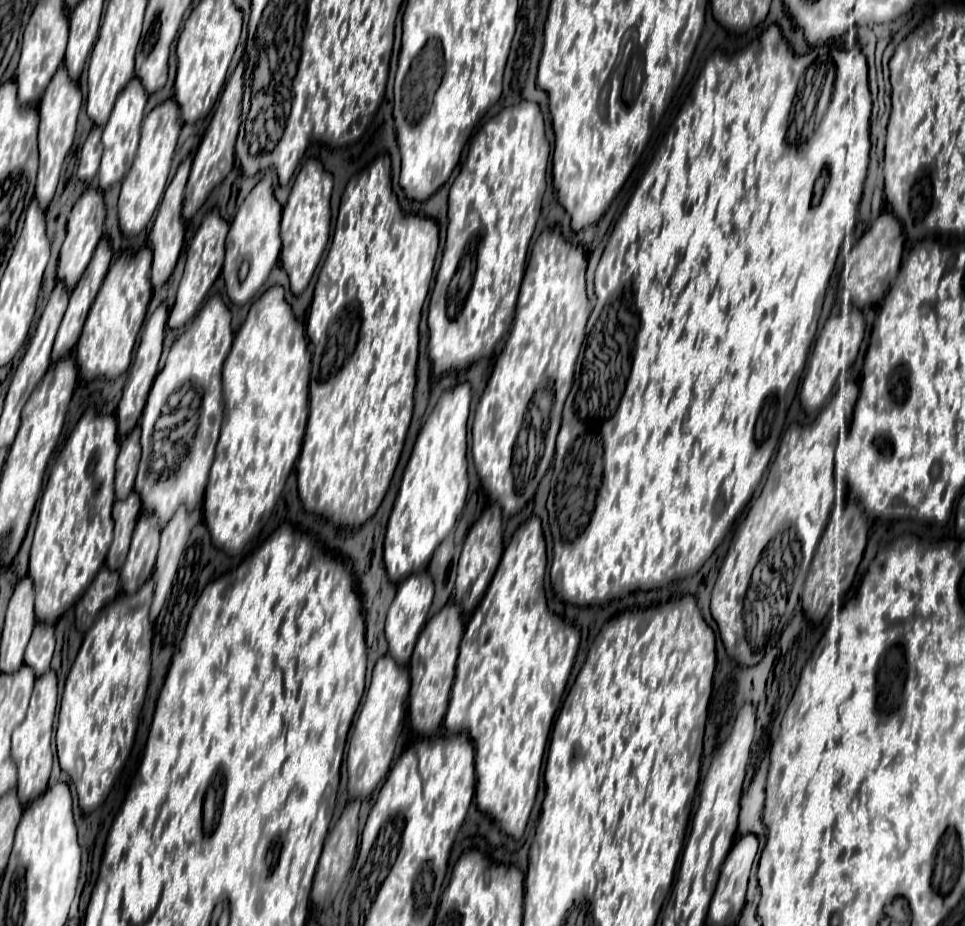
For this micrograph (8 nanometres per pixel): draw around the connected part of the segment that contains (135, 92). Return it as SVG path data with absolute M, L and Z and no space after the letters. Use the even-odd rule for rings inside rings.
M133 79L125 91L121 91L121 95L117 97L117 103L113 107L113 113L103 129L103 159L101 159L101 169L99 169L99 187L103 191L111 189L115 183L121 183L123 177L129 173L129 167L133 165L135 153L137 153L137 143L141 137L141 121L145 117L143 109L147 103L147 93L141 87L139 79Z

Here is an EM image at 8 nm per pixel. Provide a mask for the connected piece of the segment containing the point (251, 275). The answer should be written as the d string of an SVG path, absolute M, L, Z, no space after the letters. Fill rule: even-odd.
M265 173L265 177L255 185L255 189L237 209L235 221L231 223L227 235L227 257L223 265L223 279L227 295L235 305L243 307L245 303L249 303L265 285L271 269L275 267L281 253L279 225L281 225L281 205L273 197L271 175Z

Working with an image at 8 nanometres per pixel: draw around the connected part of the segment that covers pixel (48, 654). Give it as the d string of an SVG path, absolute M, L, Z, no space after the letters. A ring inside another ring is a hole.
M37 623L25 651L25 663L35 671L35 677L41 677L49 671L53 651L55 651L55 629Z

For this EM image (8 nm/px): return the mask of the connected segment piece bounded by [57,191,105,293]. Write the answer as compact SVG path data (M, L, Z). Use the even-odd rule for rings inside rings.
M85 191L81 199L75 203L69 223L67 223L67 237L59 253L59 263L57 263L57 281L63 281L67 291L71 293L73 287L77 287L81 275L85 273L97 243L103 239L103 221L105 221L105 201L99 191Z

